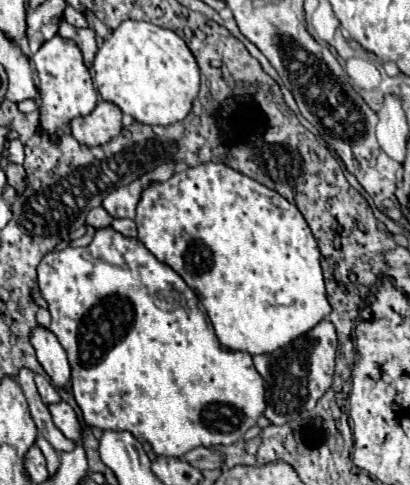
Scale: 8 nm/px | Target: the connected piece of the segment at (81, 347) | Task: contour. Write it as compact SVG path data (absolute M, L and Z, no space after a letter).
M112 226L106 228L98 228L92 236L92 242L84 248L64 248L64 250L54 250L48 256L44 256L44 260L38 264L38 284L40 284L40 292L42 298L48 302L48 310L52 314L52 324L50 330L56 334L56 338L60 340L62 348L68 354L68 362L72 368L72 394L84 414L86 424L102 428L102 430L118 430L118 432L130 432L136 440L140 442L148 442L152 446L152 450L160 456L184 456L186 452L190 452L192 448L198 446L228 446L238 442L244 432L252 426L256 426L256 420L260 418L260 414L266 408L264 402L264 380L262 376L256 372L254 364L252 364L252 356L248 352L234 352L234 350L224 350L214 334L214 328L208 320L206 308L200 304L198 296L192 292L192 288L188 288L188 284L184 284L184 280L172 270L168 268L168 264L156 260L148 248L144 248L144 244L140 244L140 240L136 238L128 238L122 236L120 232L116 232Z

